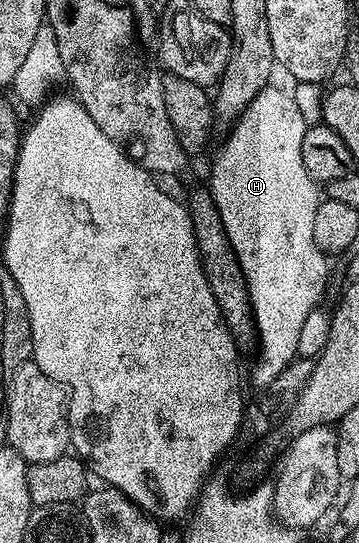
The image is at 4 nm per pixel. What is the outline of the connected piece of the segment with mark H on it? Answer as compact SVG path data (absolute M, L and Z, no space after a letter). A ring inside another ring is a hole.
M269 85L260 91L256 97L243 111L236 116L231 124L232 132L228 135L228 140L220 147L220 152L216 155L216 160L212 163L212 183L210 182L210 190L212 193L214 205L217 206L218 213L221 214L222 225L225 226L227 237L229 237L230 245L237 255L238 265L241 266L242 273L245 275L246 285L249 289L250 305L252 306L252 317L256 323L255 342L260 345L260 356L256 359L256 368L252 371L252 379L257 383L258 388L266 389L271 382L290 363L298 356L298 336L301 335L302 325L305 324L306 317L310 311L318 307L320 298L324 295L324 285L328 281L328 259L329 256L314 241L314 217L318 213L318 205L322 198L321 184L310 177L310 173L306 173L306 165L302 165L302 137L304 136L305 122L302 119L301 110L295 105L294 97L287 91L283 91L280 87Z

